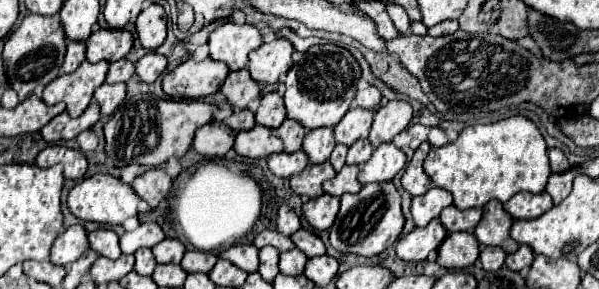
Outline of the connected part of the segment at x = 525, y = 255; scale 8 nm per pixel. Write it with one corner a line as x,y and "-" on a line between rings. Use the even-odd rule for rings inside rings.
520,245
516,253
510,253
506,257
506,267
512,271
522,271
524,267
532,265
532,261
534,261
534,251
530,251
530,247
526,245

